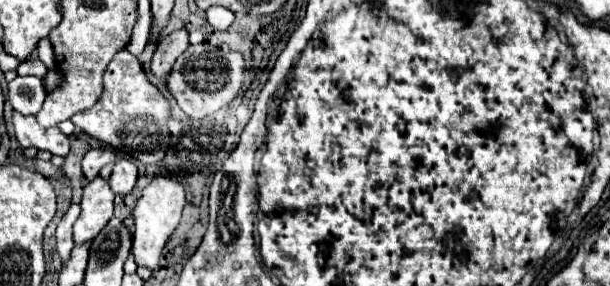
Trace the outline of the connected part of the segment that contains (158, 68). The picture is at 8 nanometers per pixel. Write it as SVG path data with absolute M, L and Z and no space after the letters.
M176 29L172 31L168 37L160 39L152 57L152 65L150 71L156 77L166 77L174 65L174 61L178 59L178 55L188 47L188 29Z

